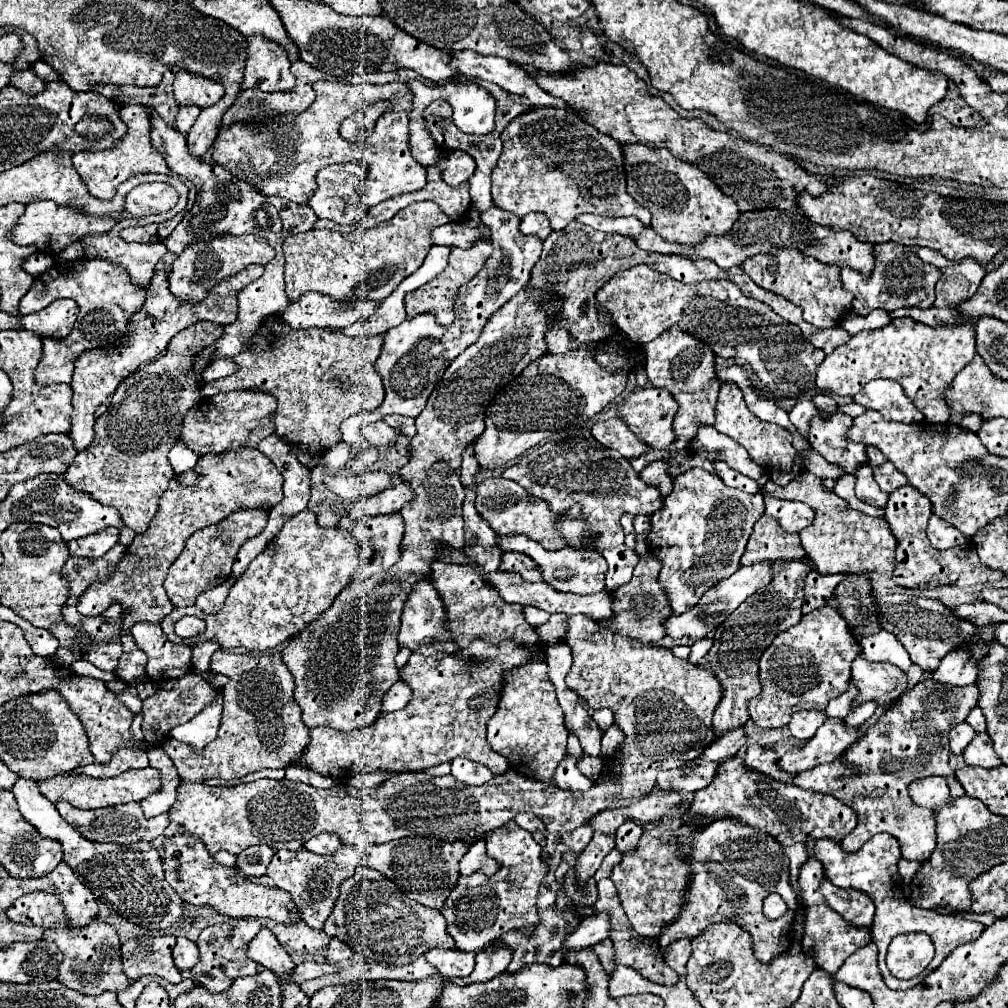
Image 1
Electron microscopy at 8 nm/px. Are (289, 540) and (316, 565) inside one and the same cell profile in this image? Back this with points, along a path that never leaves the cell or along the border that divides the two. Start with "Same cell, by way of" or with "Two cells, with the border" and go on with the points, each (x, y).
Same cell, by way of (297, 554)

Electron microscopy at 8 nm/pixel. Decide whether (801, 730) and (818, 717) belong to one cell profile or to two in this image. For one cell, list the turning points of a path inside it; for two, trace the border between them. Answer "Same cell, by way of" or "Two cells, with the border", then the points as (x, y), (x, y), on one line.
Same cell, by way of (810, 727)

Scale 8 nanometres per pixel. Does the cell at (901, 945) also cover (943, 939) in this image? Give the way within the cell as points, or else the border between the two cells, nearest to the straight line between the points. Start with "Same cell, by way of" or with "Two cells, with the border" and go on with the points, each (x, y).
Two cells, with the border (924, 970), (927, 970), (936, 954), (934, 942), (926, 933), (901, 933), (888, 946), (886, 956)

